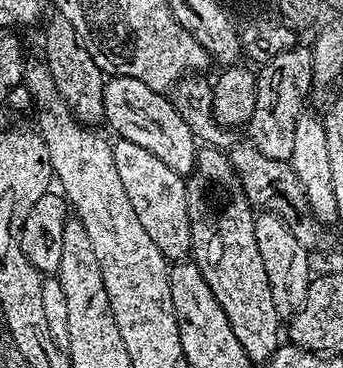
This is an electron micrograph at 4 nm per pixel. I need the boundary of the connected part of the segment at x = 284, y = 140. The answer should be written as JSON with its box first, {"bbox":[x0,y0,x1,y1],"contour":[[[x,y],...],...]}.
{"bbox":[245,44,313,161],"contour":[[[297,44],[291,50],[273,56],[258,67],[255,76],[257,104],[253,106],[253,116],[247,121],[245,133],[252,146],[273,160],[288,161],[293,152],[293,139],[297,133],[297,120],[304,113],[303,101],[313,87],[313,56],[310,49]]]}

